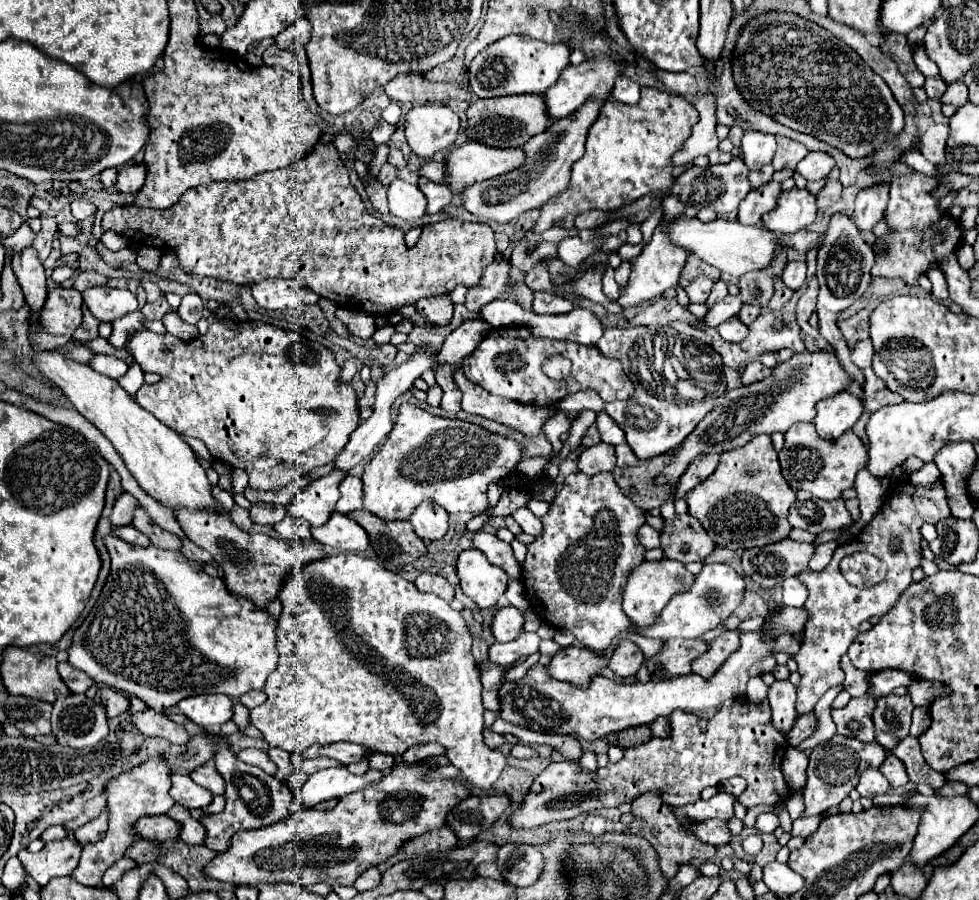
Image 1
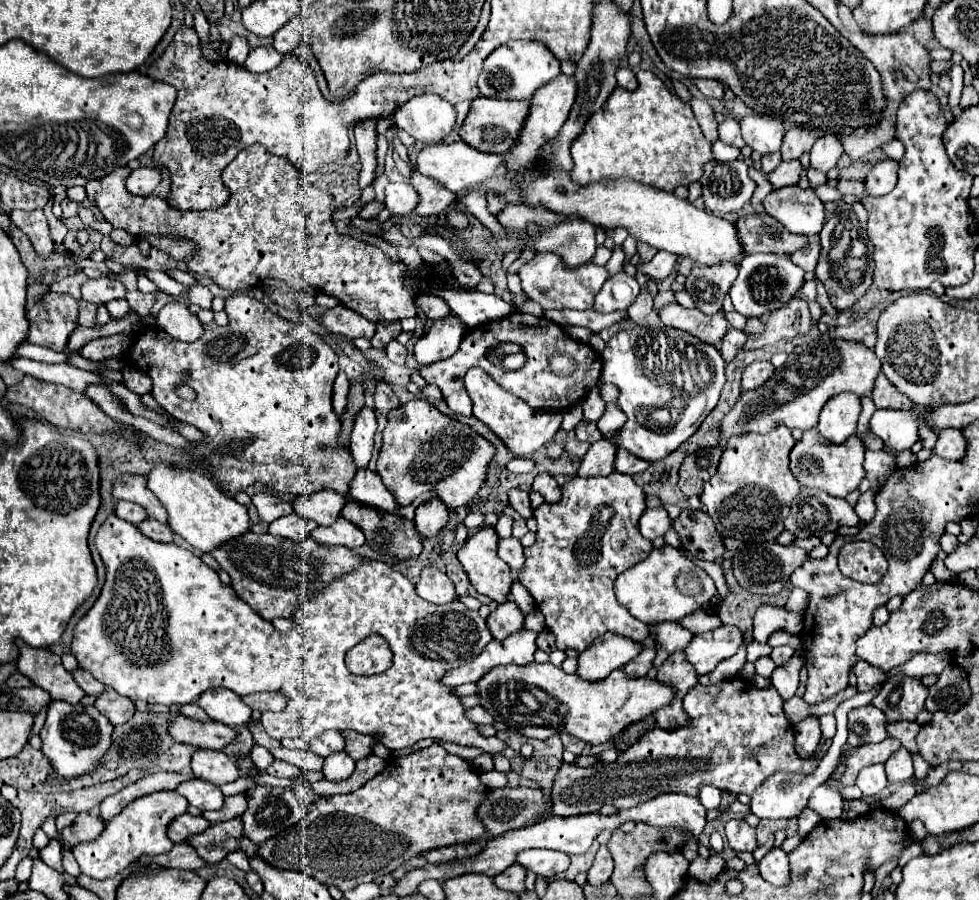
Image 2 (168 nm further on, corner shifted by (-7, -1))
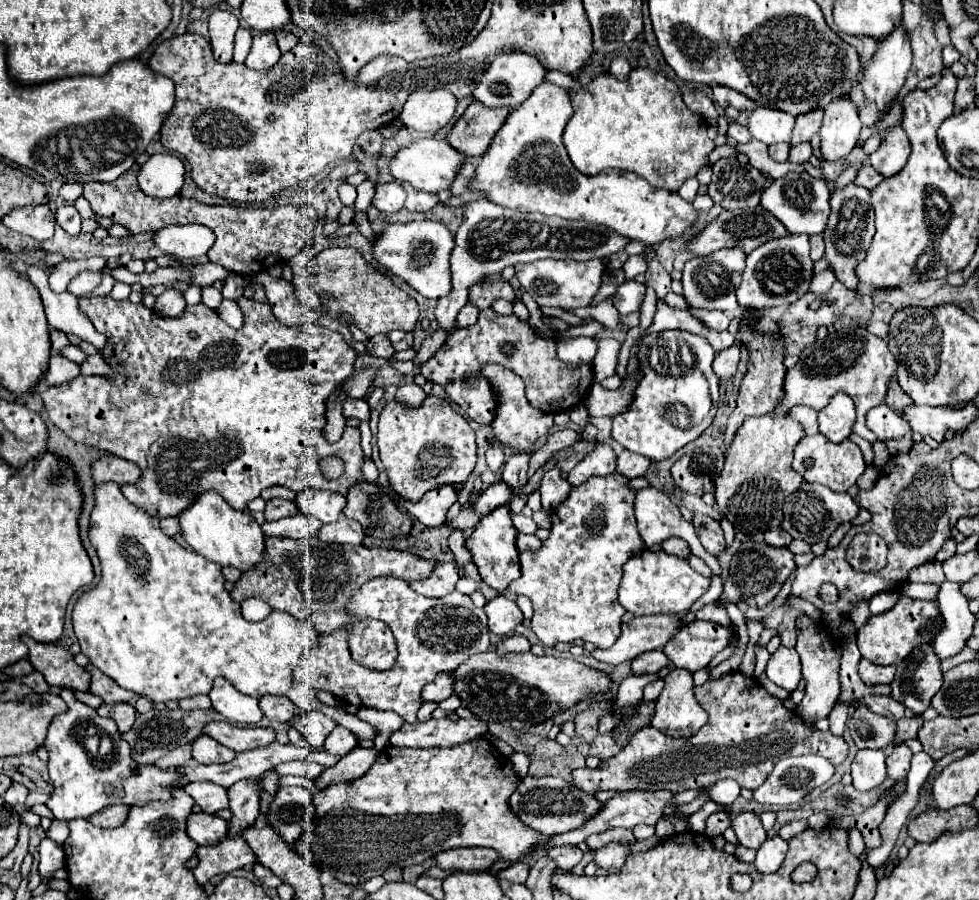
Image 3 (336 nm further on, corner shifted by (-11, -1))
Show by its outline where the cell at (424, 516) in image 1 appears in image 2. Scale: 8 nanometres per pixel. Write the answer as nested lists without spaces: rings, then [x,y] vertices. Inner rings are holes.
[[[431,498],[417,506],[415,510],[415,526],[421,536],[431,538],[437,536],[449,522],[449,510],[439,498]]]

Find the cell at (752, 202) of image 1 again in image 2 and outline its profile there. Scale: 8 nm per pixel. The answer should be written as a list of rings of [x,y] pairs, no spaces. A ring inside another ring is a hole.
[[[781,162],[781,166],[769,176],[769,182],[773,190],[785,188],[785,186],[795,186],[799,182],[801,174],[801,164],[799,162]]]

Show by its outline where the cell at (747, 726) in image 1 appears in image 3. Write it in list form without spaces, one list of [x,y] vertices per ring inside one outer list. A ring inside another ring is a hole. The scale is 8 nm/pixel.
[[[741,672],[725,674],[695,686],[695,698],[709,714],[709,722],[691,738],[671,738],[647,726],[635,732],[631,742],[613,758],[601,760],[593,770],[581,768],[573,772],[573,782],[587,794],[599,790],[701,790],[723,778],[733,778],[741,788],[759,788],[775,762],[787,756],[817,754],[833,766],[847,758],[849,746],[841,736],[823,734],[817,726],[807,726],[799,714],[783,708],[781,700],[771,696],[755,678]]]

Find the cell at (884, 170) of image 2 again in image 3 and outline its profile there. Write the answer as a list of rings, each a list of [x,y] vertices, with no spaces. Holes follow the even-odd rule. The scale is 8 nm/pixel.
[[[893,126],[885,130],[883,142],[877,148],[877,152],[869,156],[869,162],[875,166],[879,174],[889,178],[897,174],[899,170],[903,170],[903,166],[907,164],[909,152],[911,152],[911,144],[909,144],[907,134],[903,134],[901,126]]]

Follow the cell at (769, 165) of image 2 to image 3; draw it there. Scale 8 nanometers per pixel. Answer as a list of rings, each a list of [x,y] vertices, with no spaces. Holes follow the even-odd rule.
[[[771,144],[769,146],[769,156],[777,162],[785,162],[789,158],[789,144]]]

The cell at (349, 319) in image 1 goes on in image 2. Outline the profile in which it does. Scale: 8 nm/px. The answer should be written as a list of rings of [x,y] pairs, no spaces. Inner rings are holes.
[[[339,303],[335,308],[329,308],[325,314],[325,328],[329,332],[337,330],[347,336],[347,338],[373,338],[375,334],[375,322],[363,318],[361,314],[355,314],[355,311]]]

